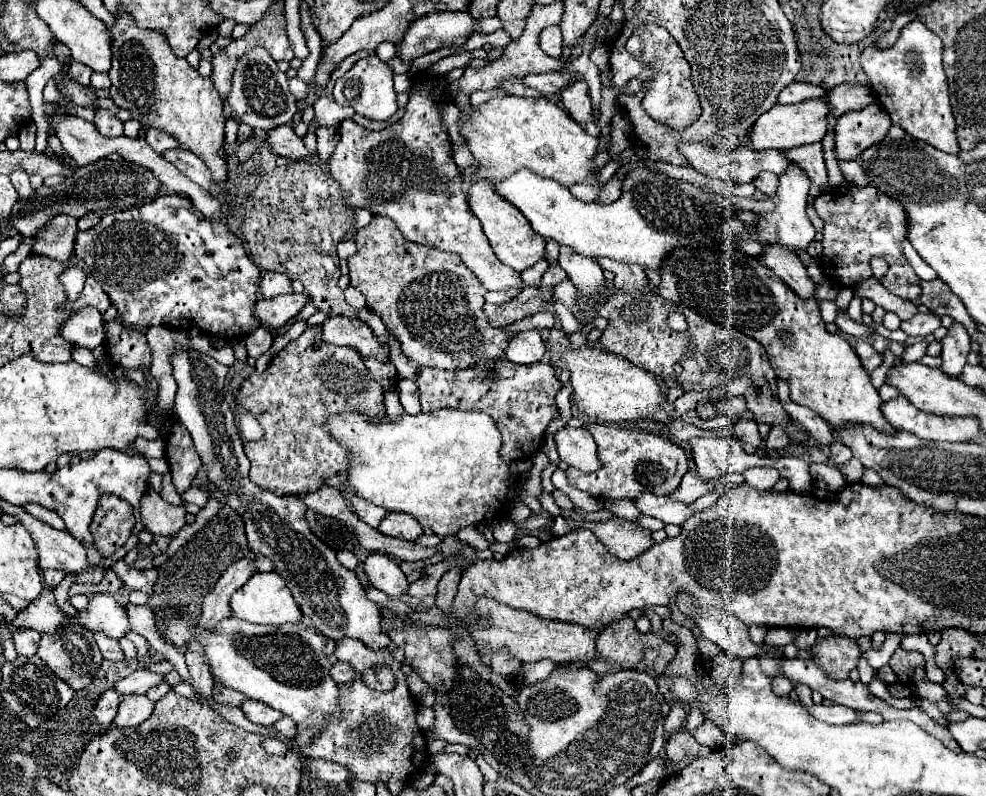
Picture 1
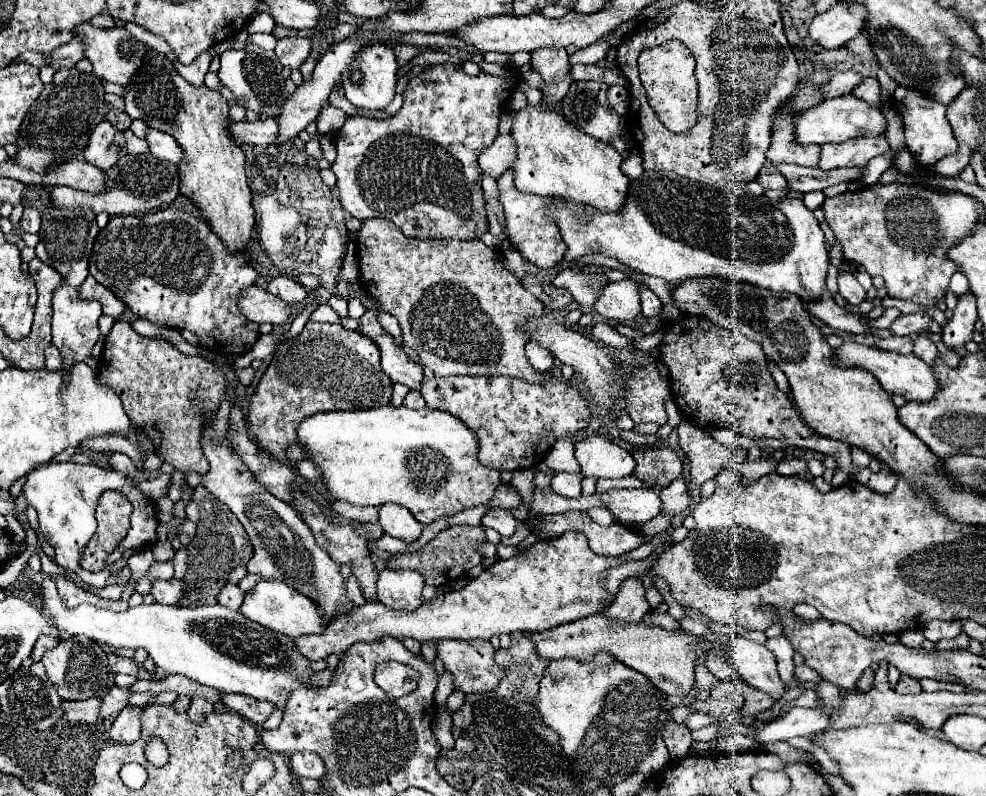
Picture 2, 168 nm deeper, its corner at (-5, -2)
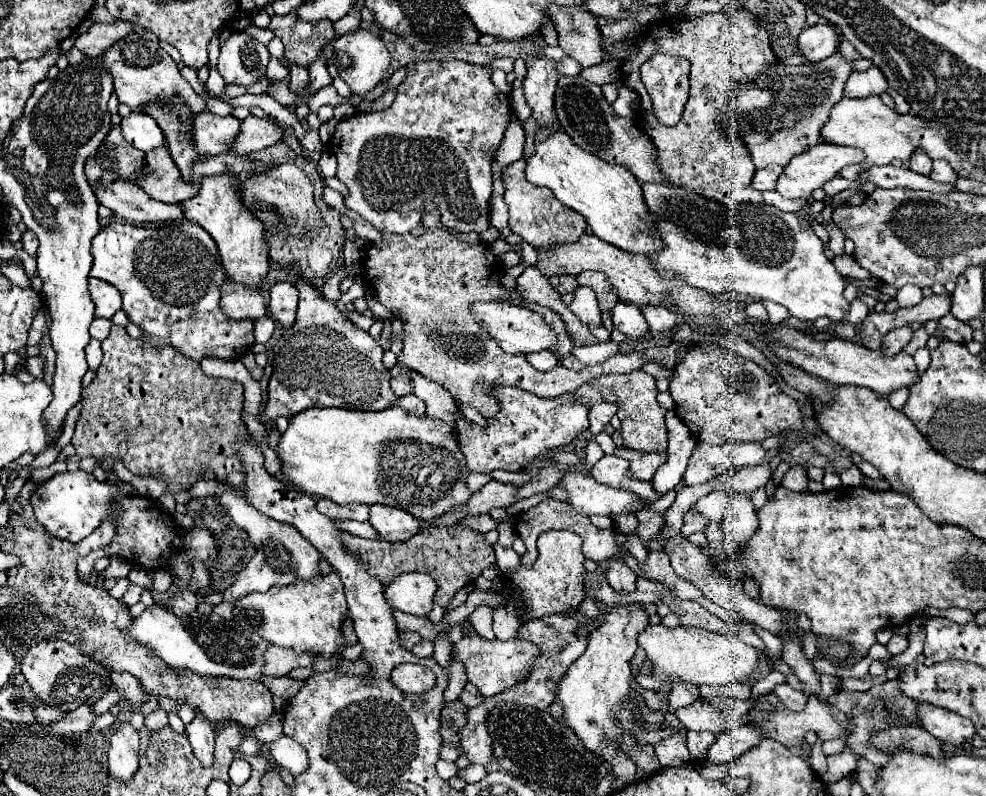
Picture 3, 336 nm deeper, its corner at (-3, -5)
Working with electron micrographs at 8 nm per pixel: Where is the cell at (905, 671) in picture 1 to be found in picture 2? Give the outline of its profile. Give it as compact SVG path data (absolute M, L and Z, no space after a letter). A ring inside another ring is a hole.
M909 630L909 632L903 632L899 636L899 640L909 646L909 648L921 648L921 644L925 640L922 630Z

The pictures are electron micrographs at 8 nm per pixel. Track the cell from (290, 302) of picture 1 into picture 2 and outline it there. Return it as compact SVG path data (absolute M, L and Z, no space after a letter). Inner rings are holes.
M249 286L245 294L241 294L239 308L245 314L245 318L257 324L267 322L273 326L283 326L291 316L291 306L287 302L257 286Z

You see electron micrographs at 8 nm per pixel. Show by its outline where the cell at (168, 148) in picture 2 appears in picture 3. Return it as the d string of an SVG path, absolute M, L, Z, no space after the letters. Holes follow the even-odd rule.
M139 109L131 111L127 117L121 119L121 135L133 147L137 147L145 153L165 145L165 137L163 137L159 125L155 125L155 119L147 117Z

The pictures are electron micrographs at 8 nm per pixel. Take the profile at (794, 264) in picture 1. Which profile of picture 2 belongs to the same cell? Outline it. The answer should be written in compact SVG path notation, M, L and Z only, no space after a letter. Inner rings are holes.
M825 288L825 298L821 298L821 302L805 302L809 314L813 318L823 320L827 326L843 330L843 332L853 332L853 334L863 334L869 328L861 322L859 316L847 312L845 308L837 306L835 300L831 298L831 292Z

